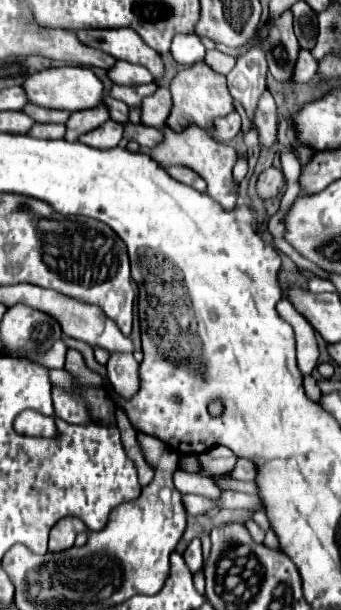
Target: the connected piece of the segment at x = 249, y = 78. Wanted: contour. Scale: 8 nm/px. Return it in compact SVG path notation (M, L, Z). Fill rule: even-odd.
M252 47L246 55L236 59L234 69L226 75L230 95L242 103L242 107L250 119L250 129L244 133L246 147L258 145L254 111L256 111L256 101L266 91L266 73L268 73L268 65L266 65L266 55L264 55L262 47L258 47L258 49Z

